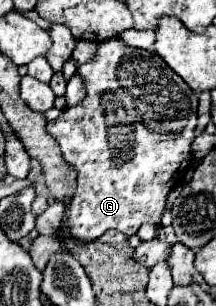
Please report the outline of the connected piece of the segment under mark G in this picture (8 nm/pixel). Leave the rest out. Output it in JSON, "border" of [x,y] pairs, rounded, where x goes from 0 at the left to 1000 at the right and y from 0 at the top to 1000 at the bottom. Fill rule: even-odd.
{"border":[[[551,121],[458,141],[440,193],[366,212],[356,239],[403,284],[394,324],[301,356],[273,389],[218,402],[218,435],[273,467],[301,533],[356,565],[356,611],[282,755],[356,794],[440,788],[505,748],[606,775],[671,722],[736,729],[773,637],[847,592],[875,552],[884,461],[912,415],[912,304],[718,167],[597,154]]]}

